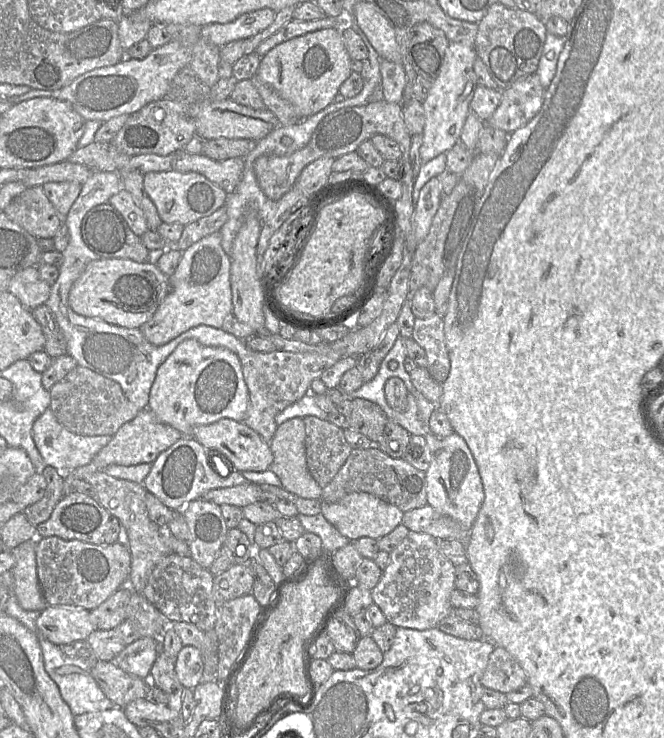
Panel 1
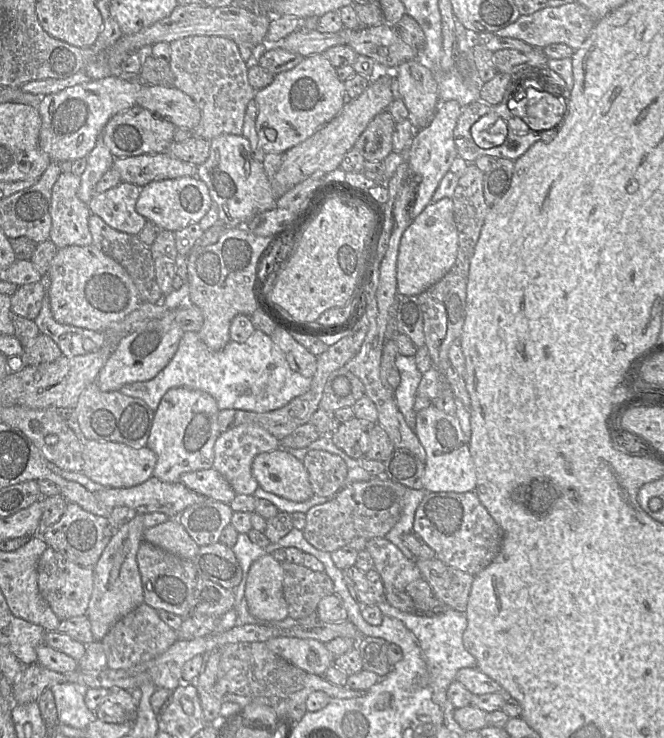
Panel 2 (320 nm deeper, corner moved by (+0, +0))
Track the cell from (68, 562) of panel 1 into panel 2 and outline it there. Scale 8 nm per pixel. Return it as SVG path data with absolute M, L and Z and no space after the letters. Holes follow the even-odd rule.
M48 546L38 561L37 572L39 592L61 621L86 615L93 591L93 568L82 567Z

